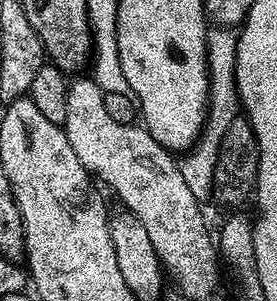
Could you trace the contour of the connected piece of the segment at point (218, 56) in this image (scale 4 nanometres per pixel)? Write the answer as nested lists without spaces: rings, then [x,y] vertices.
[[[212,29],[207,37],[208,45],[208,113],[205,117],[204,129],[191,149],[187,150],[180,161],[182,177],[189,184],[190,191],[201,203],[211,198],[213,177],[217,165],[220,145],[232,121],[241,116],[242,106],[237,95],[237,45],[239,36],[232,29]]]

